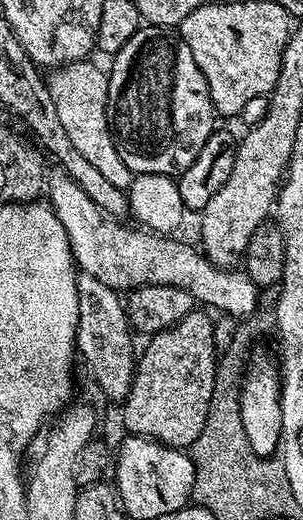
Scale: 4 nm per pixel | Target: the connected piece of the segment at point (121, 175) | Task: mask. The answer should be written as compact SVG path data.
M84 58L77 63L54 67L48 72L51 101L55 101L59 122L71 145L75 145L75 153L81 154L100 175L111 181L111 185L127 189L133 184L135 176L127 165L123 165L123 157L119 157L119 149L113 140L113 128L109 122L109 76L106 68L89 62L88 58Z

